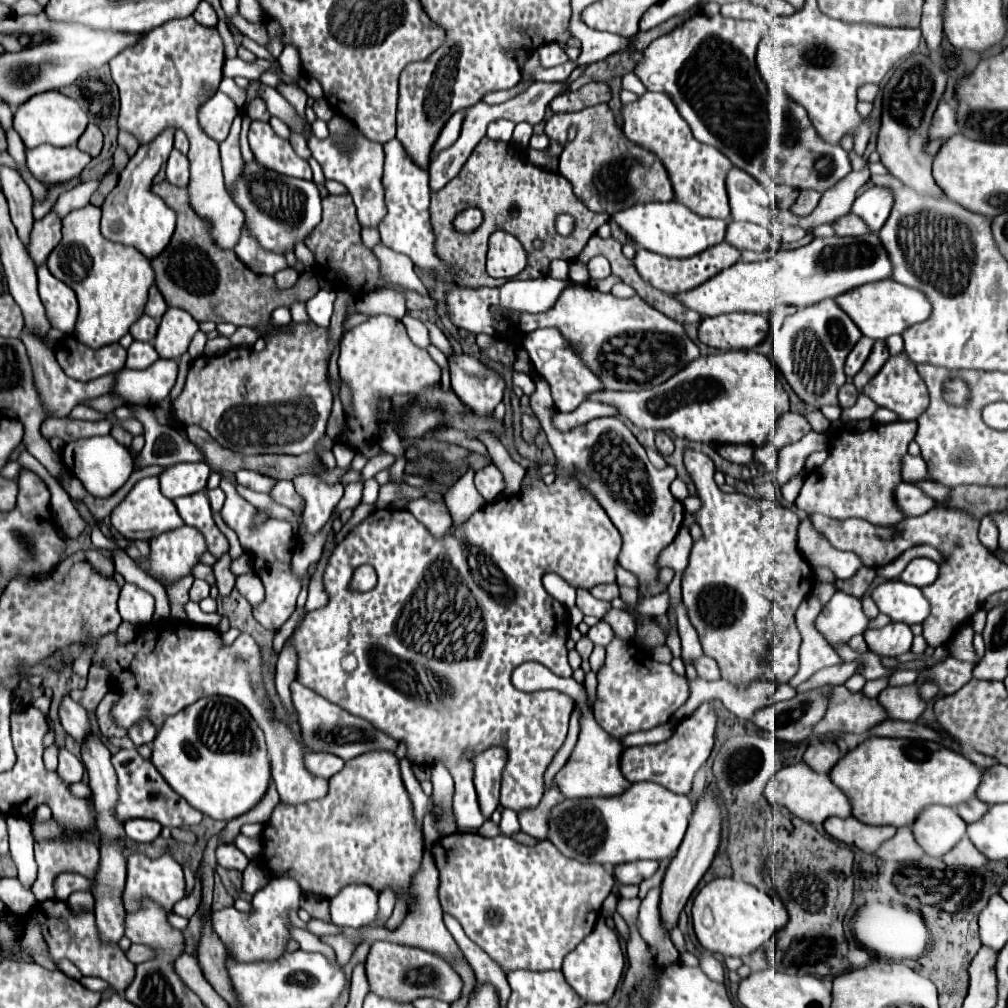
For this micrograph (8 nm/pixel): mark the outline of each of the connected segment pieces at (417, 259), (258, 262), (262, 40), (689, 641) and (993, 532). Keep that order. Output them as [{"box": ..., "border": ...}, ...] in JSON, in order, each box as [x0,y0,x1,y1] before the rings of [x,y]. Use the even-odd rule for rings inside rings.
[{"box":[379,138,457,284],"border":[[[397,138],[389,140],[383,145],[385,152],[385,164],[383,168],[383,188],[385,191],[385,206],[387,216],[379,224],[381,242],[413,260],[413,264],[435,280],[455,284],[457,276],[451,264],[441,260],[435,252],[435,232],[429,224],[429,200],[431,200],[431,188],[429,188],[429,174],[425,174],[419,166],[411,164],[409,158],[405,158],[405,150]]]},{"box":[235,224,289,276],"border":[[[247,224],[241,230],[241,238],[237,242],[235,254],[243,260],[243,264],[247,268],[251,268],[253,272],[259,272],[259,274],[267,274],[267,276],[275,276],[279,270],[289,266],[283,254],[261,248],[261,244],[257,244],[257,240],[253,240]]]},{"box":[233,16,269,46],"border":[[[235,16],[233,18],[233,24],[239,28],[239,32],[242,32],[250,39],[256,41],[261,46],[267,46],[269,42],[267,30],[264,24],[253,24],[253,22],[247,22],[243,16]]]},{"box":[675,608,703,666],"border":[[[677,608],[675,610],[675,618],[677,618],[677,626],[679,626],[679,636],[681,636],[681,658],[695,666],[695,662],[703,656],[703,648],[699,644],[699,638],[697,638],[697,632],[693,628],[693,624],[689,622],[689,616],[685,610]]]},{"box":[979,518,997,550],"border":[[[983,518],[981,528],[979,528],[979,540],[987,550],[997,550],[997,524],[993,518]]]}]

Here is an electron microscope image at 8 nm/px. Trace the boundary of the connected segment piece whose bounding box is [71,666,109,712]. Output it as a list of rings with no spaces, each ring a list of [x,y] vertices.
[[[93,666],[89,670],[87,686],[83,690],[73,690],[71,696],[81,706],[85,706],[87,712],[95,712],[95,708],[99,706],[99,702],[105,698],[107,692],[109,692],[109,676],[107,676],[107,672],[101,666],[99,668]]]

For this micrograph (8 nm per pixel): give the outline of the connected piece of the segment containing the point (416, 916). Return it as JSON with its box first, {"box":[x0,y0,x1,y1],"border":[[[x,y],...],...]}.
{"box":[361,854,473,994],"border":[[[425,854],[423,858],[423,866],[421,866],[421,872],[417,872],[417,876],[413,878],[413,904],[409,906],[409,912],[407,912],[407,918],[403,920],[403,924],[395,930],[395,932],[389,932],[387,928],[377,928],[377,930],[367,930],[363,932],[363,938],[361,942],[375,942],[375,940],[387,940],[387,942],[397,942],[397,944],[407,944],[407,946],[417,946],[417,948],[423,948],[423,950],[429,950],[433,954],[439,954],[439,956],[445,956],[445,960],[451,960],[453,968],[457,968],[457,974],[463,978],[463,982],[467,984],[463,988],[463,994],[469,994],[469,990],[473,988],[473,970],[471,966],[467,964],[465,956],[461,954],[459,946],[455,944],[453,936],[449,934],[449,930],[445,928],[443,924],[443,910],[441,910],[441,904],[439,904],[439,896],[437,896],[437,888],[439,888],[439,872],[437,872],[437,866],[431,858],[431,854]]]}

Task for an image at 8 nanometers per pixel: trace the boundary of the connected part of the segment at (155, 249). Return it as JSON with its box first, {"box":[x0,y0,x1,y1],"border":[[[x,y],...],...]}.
{"box":[101,130,177,258],"border":[[[165,130],[161,136],[157,136],[153,142],[139,146],[137,154],[129,160],[125,170],[119,174],[119,184],[113,188],[113,192],[105,198],[101,210],[101,234],[111,240],[125,246],[137,248],[147,258],[155,258],[163,252],[163,248],[169,244],[171,234],[175,230],[175,218],[177,214],[171,212],[171,208],[151,192],[151,180],[159,172],[161,164],[164,164],[173,149],[173,132]]]}

